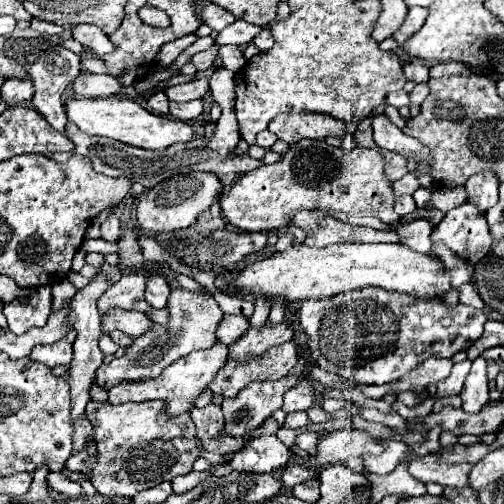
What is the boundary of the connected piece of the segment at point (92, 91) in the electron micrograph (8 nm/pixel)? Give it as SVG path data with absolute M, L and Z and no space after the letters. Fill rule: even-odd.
M80 73L74 83L72 83L72 91L80 97L110 97L110 95L118 95L122 91L122 83L118 83L112 75L96 75L96 73Z

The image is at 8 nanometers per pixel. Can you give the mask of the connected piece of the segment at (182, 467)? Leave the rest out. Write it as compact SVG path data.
M90 401L86 405L86 417L92 421L96 431L94 441L98 445L98 455L88 457L88 453L82 451L66 461L66 469L90 475L92 485L102 495L134 497L138 491L150 489L156 483L190 473L192 463L200 457L190 411L170 417L164 415L164 403L160 401L122 405Z

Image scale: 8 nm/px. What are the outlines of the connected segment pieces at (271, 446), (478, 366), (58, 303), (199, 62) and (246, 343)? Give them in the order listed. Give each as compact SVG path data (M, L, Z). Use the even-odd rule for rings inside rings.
M260 435L252 439L244 449L240 449L230 461L236 471L268 473L290 461L288 447L276 435Z
M478 357L472 361L472 369L464 381L460 393L462 409L466 413L480 413L484 403L488 403L488 381L486 381L486 359Z
M68 279L62 281L62 285L54 291L54 309L62 309L66 303L70 303L70 297L76 295L76 291L78 289Z
M212 45L210 49L196 53L196 55L192 57L192 63L196 65L198 71L208 71L208 69L212 69L212 67L216 65L216 61L218 61L218 51L220 51L220 45Z
M282 321L278 325L264 323L260 329L250 327L236 343L230 345L230 357L232 361L246 361L248 357L258 357L264 351L268 351L274 345L280 345L284 341L290 341L294 337L294 329Z

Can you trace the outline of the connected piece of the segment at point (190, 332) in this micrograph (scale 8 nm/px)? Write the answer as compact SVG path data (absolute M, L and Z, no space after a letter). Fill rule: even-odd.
M182 287L174 289L168 297L168 311L170 311L170 321L166 325L152 325L152 329L140 335L140 339L136 339L120 359L114 359L112 363L98 367L96 385L114 387L122 381L154 379L162 373L162 369L166 369L180 357L196 349L208 349L216 343L216 329L224 313L206 287L200 287L194 293Z

